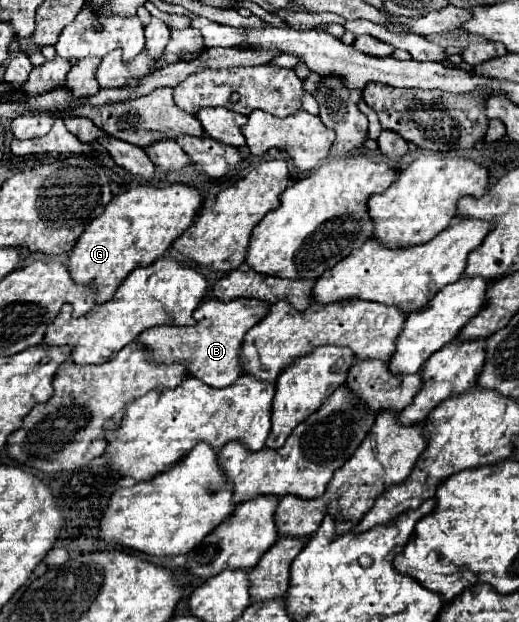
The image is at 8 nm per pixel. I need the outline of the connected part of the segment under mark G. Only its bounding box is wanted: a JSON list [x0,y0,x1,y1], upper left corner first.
[67,184,203,302]

